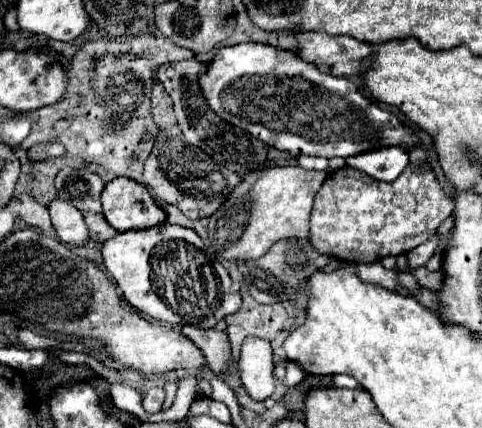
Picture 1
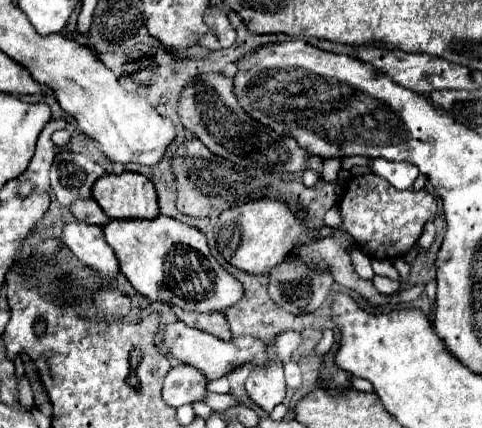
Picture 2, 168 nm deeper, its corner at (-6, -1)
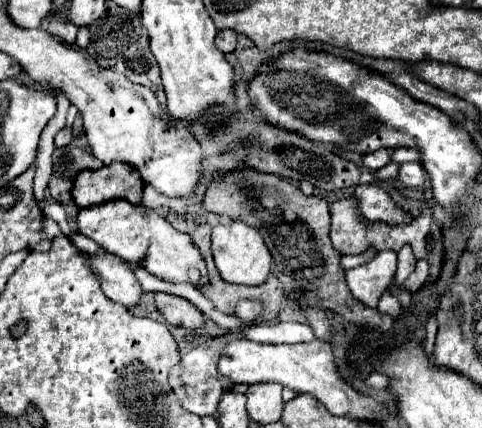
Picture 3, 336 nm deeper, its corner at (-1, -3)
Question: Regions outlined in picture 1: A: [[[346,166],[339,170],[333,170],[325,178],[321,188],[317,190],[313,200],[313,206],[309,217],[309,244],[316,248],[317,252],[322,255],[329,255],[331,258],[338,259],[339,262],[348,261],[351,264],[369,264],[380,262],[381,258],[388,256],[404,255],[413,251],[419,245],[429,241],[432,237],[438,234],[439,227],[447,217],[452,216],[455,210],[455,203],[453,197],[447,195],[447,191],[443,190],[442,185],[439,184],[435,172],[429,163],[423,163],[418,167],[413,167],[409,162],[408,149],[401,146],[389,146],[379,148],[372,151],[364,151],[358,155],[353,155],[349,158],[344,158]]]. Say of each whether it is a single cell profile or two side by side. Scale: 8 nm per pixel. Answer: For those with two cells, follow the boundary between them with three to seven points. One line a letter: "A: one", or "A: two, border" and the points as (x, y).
A: two, border (410, 165), (391, 181), (379, 180), (362, 170), (346, 166)

